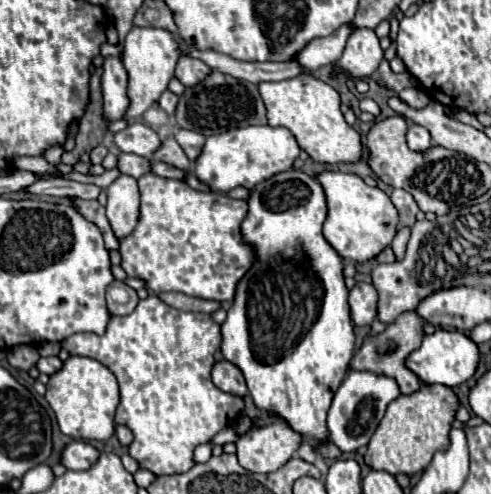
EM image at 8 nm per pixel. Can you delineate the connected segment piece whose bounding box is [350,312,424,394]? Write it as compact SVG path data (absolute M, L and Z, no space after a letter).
M406 312L406 314L400 314L396 318L394 324L386 326L386 330L378 336L368 336L362 344L362 348L354 354L352 362L350 362L350 368L354 370L370 370L370 372L376 372L376 374L386 374L386 376L392 376L396 378L398 386L400 386L400 392L402 394L414 394L420 390L420 380L418 376L408 370L404 366L404 360L406 356L416 350L420 346L420 338L422 338L422 326L424 326L424 320L416 314L416 312Z

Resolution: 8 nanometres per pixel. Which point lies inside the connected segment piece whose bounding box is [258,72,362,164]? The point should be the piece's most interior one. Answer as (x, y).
(309, 108)

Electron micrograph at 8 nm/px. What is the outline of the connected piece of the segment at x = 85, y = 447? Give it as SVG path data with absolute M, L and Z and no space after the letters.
M74 440L74 442L64 446L60 462L66 470L86 470L98 460L98 454L100 452L92 444Z

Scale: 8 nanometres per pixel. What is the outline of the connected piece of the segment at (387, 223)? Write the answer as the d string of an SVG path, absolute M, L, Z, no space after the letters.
M322 172L316 176L326 192L328 216L324 222L324 238L344 258L358 264L374 260L384 248L388 248L398 230L398 208L380 190L368 186L360 176L348 172Z

